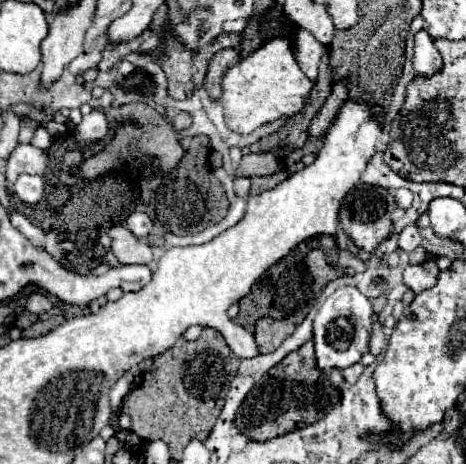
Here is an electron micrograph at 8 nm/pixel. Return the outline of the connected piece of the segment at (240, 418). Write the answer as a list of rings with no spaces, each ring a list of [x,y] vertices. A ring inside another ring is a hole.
[[[307,341],[297,351],[289,353],[281,363],[277,363],[269,373],[265,373],[259,383],[255,383],[237,411],[235,425],[251,441],[269,441],[287,435],[327,415],[327,411],[339,403],[343,383],[345,379],[339,371],[319,371],[315,367],[313,343]]]

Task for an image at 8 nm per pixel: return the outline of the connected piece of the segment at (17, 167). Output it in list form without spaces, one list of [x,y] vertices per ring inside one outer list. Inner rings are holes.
[[[17,145],[7,161],[7,171],[5,171],[7,191],[11,191],[11,185],[21,173],[43,175],[45,169],[47,169],[47,155],[41,149],[33,145]]]

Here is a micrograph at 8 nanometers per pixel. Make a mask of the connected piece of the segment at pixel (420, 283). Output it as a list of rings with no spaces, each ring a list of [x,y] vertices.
[[[429,259],[427,263],[405,267],[403,283],[409,289],[413,289],[415,293],[421,293],[421,291],[425,291],[425,289],[429,289],[429,287],[433,287],[437,283],[439,273],[441,273],[441,269],[437,267],[437,263],[433,259]]]

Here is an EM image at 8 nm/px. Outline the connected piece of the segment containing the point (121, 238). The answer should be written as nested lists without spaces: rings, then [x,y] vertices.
[[[113,225],[107,235],[111,237],[111,253],[117,257],[121,265],[133,265],[133,263],[149,263],[153,259],[151,247],[131,235],[123,225]]]

